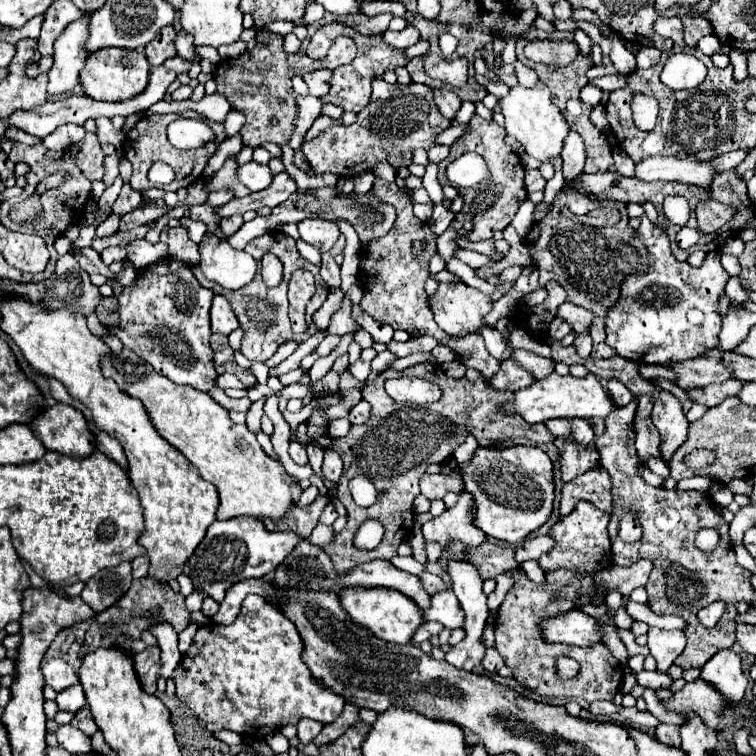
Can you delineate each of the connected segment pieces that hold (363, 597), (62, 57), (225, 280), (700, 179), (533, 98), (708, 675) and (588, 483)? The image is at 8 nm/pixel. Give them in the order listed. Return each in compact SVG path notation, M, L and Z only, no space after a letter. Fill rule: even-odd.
M348 588L348 590L340 590L338 596L340 596L340 602L342 602L342 608L350 614L352 620L366 626L376 638L382 638L386 642L408 644L412 634L422 624L422 614L420 614L418 606L412 604L410 598L400 594L398 590L384 590L384 588L356 590L356 588Z
M88 12L84 16L80 16L76 22L70 22L54 44L54 64L48 72L48 78L50 78L48 80L48 94L50 96L68 94L78 84L78 72L82 70L84 60L88 56L88 52L84 50L86 40L88 40Z
M204 236L200 242L200 268L202 274L226 290L238 290L252 282L256 262L244 250L234 250L226 240Z
M648 156L640 160L634 168L634 176L646 182L664 180L664 182L686 182L696 186L710 186L714 170L708 162L698 162L690 158L666 158L666 156Z
M538 82L534 88L526 88L522 84L510 86L510 92L498 100L500 114L504 116L506 134L514 136L526 150L526 154L538 158L540 162L550 162L554 156L562 152L562 142L568 134L568 122L560 114L560 110L550 100L550 90L546 84Z
M720 650L716 656L712 656L702 668L700 678L716 688L726 704L740 702L748 688L748 680L742 674L740 656L732 650Z
M602 466L588 470L562 486L562 498L558 510L560 518L568 516L576 508L576 502L580 500L588 500L596 508L612 514L612 480L608 478Z

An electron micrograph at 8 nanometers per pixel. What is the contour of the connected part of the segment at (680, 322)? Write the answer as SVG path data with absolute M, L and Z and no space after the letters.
M642 216L642 224L636 230L648 254L648 270L642 274L630 274L624 278L620 286L620 298L612 310L608 310L604 318L606 326L606 344L616 350L618 356L628 358L636 364L656 364L668 366L672 362L684 362L692 358L700 358L708 350L716 348L718 332L722 328L722 320L718 314L718 298L724 292L728 282L728 274L720 264L720 252L708 252L700 268L692 268L688 262L678 262L670 252L670 242L666 232L656 228L646 216Z

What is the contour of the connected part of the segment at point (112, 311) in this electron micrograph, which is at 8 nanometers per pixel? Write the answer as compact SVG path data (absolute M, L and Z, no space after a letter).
M102 298L96 308L96 316L102 324L118 324L118 302L116 298Z

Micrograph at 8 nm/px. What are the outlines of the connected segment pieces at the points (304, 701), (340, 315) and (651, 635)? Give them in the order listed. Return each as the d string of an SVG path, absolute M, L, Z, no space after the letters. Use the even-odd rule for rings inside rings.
M248 596L242 602L236 622L228 626L204 624L198 628L192 646L186 654L182 654L180 670L172 674L176 698L186 704L200 720L204 720L210 732L232 730L242 736L268 736L286 724L298 724L300 718L312 718L322 724L330 724L340 716L346 700L324 688L320 682L314 682L310 670L300 658L300 652L302 638L296 626L292 626L292 622L278 608L272 608L264 598Z
M344 294L340 308L332 314L332 320L330 320L330 326L328 326L328 334L344 336L344 334L348 334L352 330L360 330L360 326L350 316L350 308L352 308L352 302L350 302L348 294Z
M650 628L648 632L648 648L658 664L658 672L666 672L674 664L676 656L682 654L684 646L686 646L686 634L682 630L666 632Z

